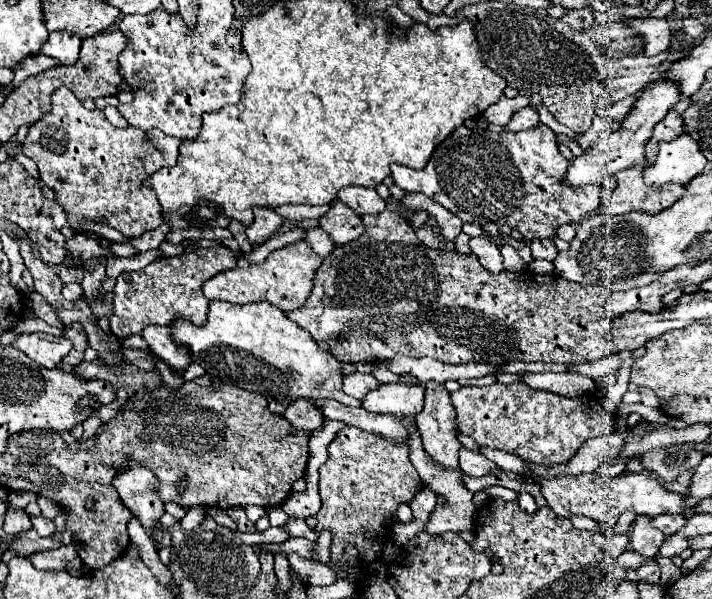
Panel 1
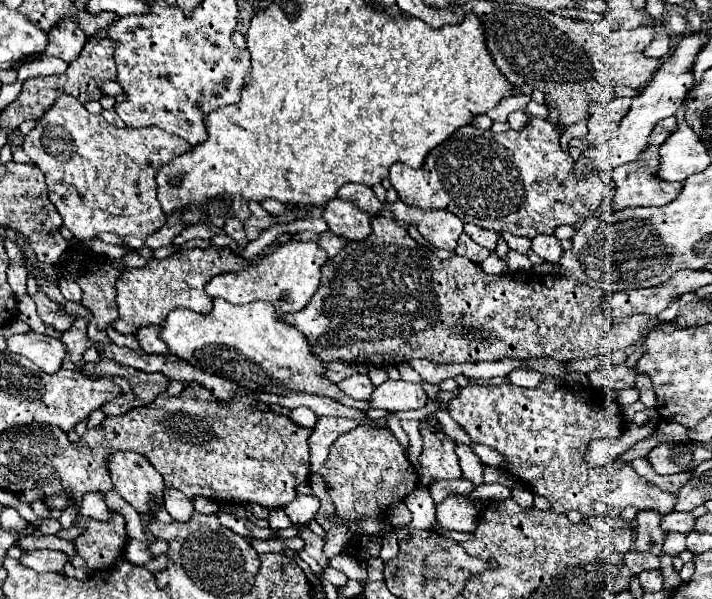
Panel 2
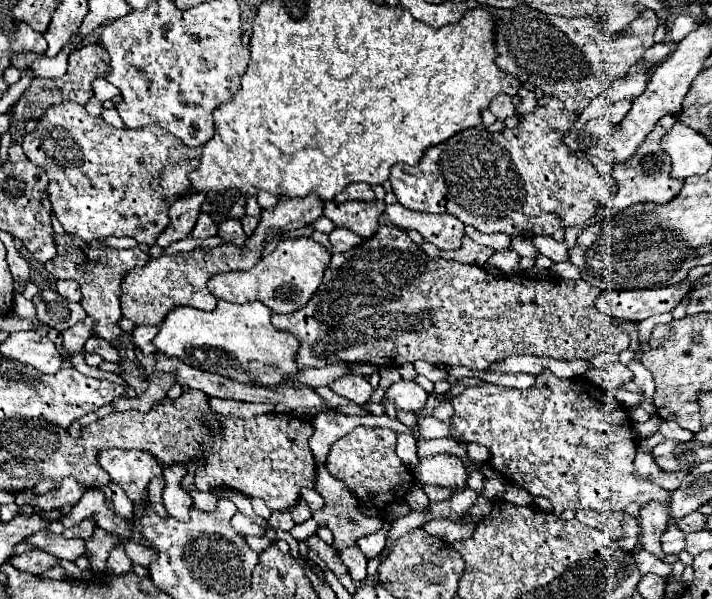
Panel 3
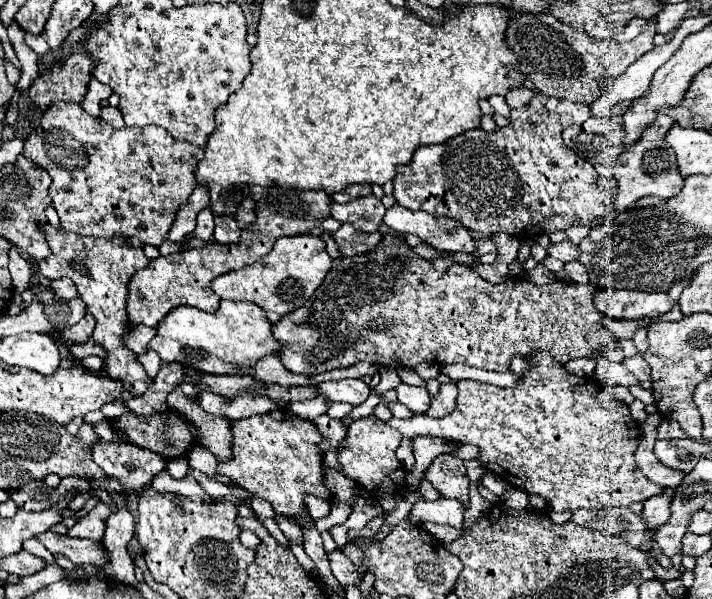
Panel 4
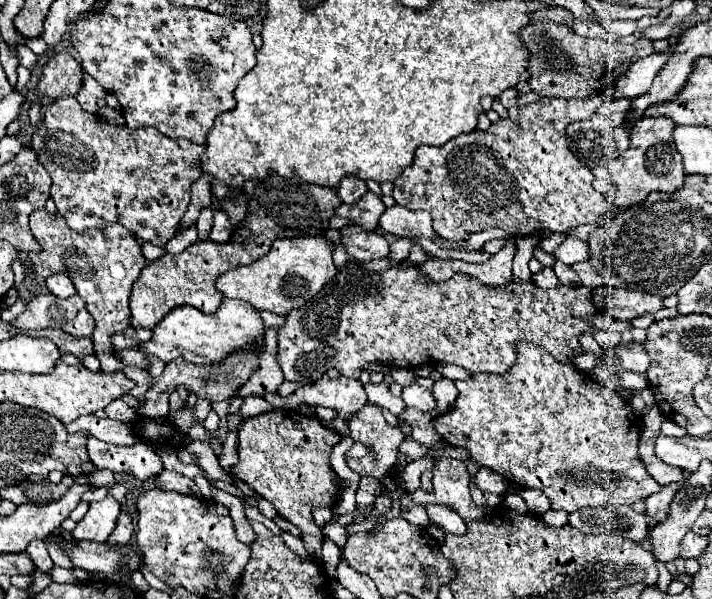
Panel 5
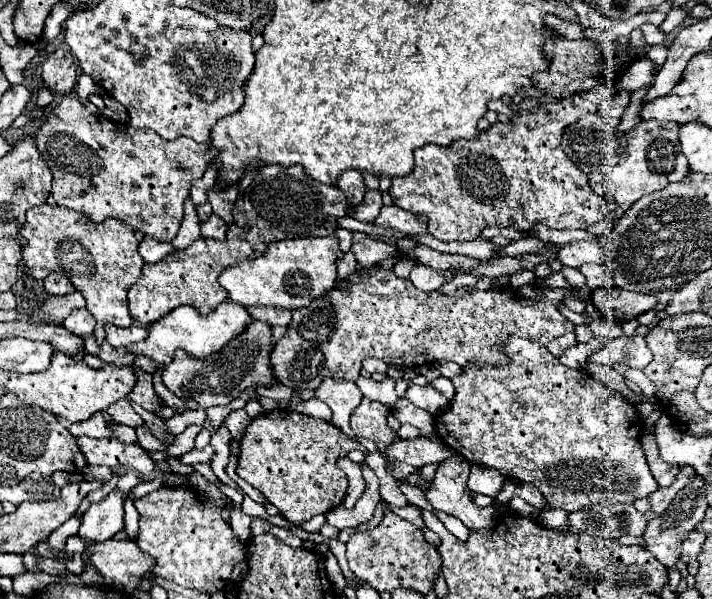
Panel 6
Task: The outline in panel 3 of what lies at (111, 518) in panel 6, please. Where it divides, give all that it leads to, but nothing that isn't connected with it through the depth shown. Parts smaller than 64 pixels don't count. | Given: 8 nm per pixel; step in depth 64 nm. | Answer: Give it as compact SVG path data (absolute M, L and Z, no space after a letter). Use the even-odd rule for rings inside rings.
M84 520L78 526L72 526L72 528L64 530L62 536L64 538L88 538L88 536L92 536L92 530L94 530L94 522L92 520Z

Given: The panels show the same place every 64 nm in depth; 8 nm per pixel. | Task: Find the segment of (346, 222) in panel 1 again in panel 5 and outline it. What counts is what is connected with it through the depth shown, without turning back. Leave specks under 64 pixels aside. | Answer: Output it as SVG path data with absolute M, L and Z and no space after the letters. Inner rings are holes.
M368 192L356 204L336 208L336 216L352 220L354 224L358 224L364 230L376 230L378 228L378 220L380 220L384 210L386 210L386 206L382 204L380 196Z

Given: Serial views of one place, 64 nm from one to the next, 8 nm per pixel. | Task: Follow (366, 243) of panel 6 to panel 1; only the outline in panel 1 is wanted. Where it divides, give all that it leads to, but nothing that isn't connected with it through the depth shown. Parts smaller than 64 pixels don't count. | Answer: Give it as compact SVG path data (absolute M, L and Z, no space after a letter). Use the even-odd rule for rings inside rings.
M308 228L306 232L304 232L304 242L318 254L318 256L328 256L328 254L332 254L332 250L334 250L334 244L332 244L332 240L328 238L328 234L326 232L322 232L322 228Z

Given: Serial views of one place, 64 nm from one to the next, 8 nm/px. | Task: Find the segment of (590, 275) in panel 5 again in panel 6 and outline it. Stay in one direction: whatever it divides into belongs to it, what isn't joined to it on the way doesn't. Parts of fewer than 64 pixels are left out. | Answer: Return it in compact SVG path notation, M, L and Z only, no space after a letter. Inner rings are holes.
M582 264L578 270L586 276L586 286L590 290L596 290L602 286L614 286L612 276L606 272L606 268L602 268L598 264Z

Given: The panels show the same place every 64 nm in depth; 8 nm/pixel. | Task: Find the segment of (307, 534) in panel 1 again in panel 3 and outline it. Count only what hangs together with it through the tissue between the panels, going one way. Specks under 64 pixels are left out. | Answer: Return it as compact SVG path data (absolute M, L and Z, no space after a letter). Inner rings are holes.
M314 534L314 536L308 536L308 538L306 538L306 544L308 544L308 548L310 548L312 552L316 552L316 554L320 556L320 560L326 562L326 566L328 566L336 576L346 574L346 568L342 566L338 554L336 554L324 540L320 540L316 534Z

